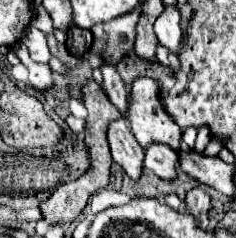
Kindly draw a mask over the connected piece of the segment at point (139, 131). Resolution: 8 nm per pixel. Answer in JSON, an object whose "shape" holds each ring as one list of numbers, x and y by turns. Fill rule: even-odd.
{"shape":[[138,78,132,84,132,104,128,108,128,122,132,134,142,148,150,144,166,144,174,150,180,148,182,128,174,124,160,102,160,86,152,78]]}

